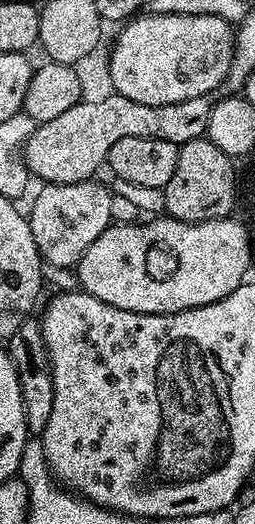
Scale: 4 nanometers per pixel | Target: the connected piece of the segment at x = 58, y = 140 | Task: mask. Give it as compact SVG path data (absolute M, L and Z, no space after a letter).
M118 94L103 96L100 100L84 98L77 106L65 110L65 114L50 122L36 126L31 136L21 144L21 155L27 171L39 182L72 184L90 180L107 163L109 150L121 138L130 136L162 136L164 138L203 138L213 100L211 96L189 98L189 102L177 102L169 106L145 106L145 102L133 102Z

